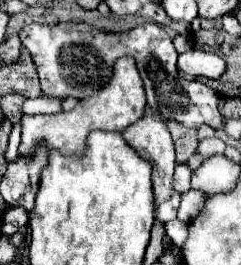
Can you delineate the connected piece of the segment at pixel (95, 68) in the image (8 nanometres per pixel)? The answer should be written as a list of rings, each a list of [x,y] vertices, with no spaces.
[[[30,23],[20,31],[20,41],[32,55],[32,61],[40,75],[42,93],[50,99],[86,99],[94,95],[94,91],[102,89],[110,81],[114,61],[120,57],[132,57],[136,59],[140,77],[144,81],[148,107],[160,113],[164,121],[174,119],[192,129],[198,129],[200,125],[210,125],[212,129],[218,129],[222,125],[222,115],[216,107],[220,97],[216,97],[214,89],[202,83],[198,87],[188,85],[184,89],[174,85],[174,81],[178,79],[176,49],[170,35],[160,25],[144,23],[122,33],[106,33],[88,23]]]

